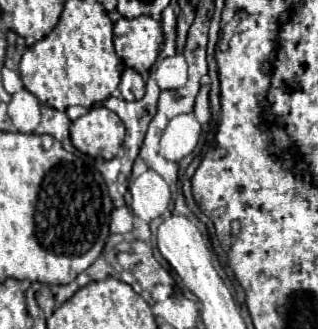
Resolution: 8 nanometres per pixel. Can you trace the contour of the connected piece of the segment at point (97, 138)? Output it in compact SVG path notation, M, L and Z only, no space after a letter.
M93 107L69 127L71 143L89 157L113 159L125 137L125 127L117 113L107 107Z

